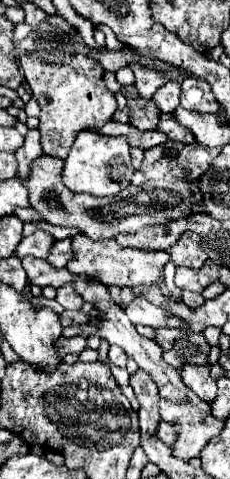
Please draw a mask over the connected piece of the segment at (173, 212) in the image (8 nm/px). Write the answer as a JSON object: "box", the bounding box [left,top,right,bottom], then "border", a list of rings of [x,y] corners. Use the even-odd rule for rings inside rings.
{"box":[23,154,201,240],"border":[[[47,154],[39,156],[37,160],[33,160],[31,172],[29,172],[29,176],[23,180],[23,184],[25,184],[27,190],[29,190],[31,206],[33,206],[49,224],[75,226],[75,228],[79,228],[85,236],[89,236],[89,238],[93,238],[93,240],[115,238],[117,234],[133,234],[133,232],[137,232],[137,230],[143,228],[143,226],[165,224],[165,222],[169,222],[169,220],[177,220],[177,218],[189,216],[189,214],[191,214],[191,206],[201,200],[197,182],[185,182],[185,180],[173,180],[173,182],[169,182],[169,184],[165,184],[165,182],[147,182],[147,184],[143,184],[143,186],[129,186],[129,188],[125,188],[125,190],[117,194],[117,196],[113,196],[113,198],[93,198],[93,196],[87,196],[87,194],[75,194],[75,192],[69,192],[69,190],[61,184],[61,168],[63,168],[63,162],[61,162],[59,158],[47,156]]]}

